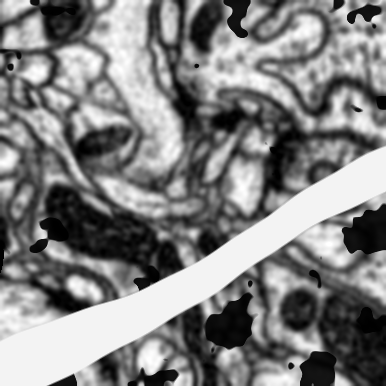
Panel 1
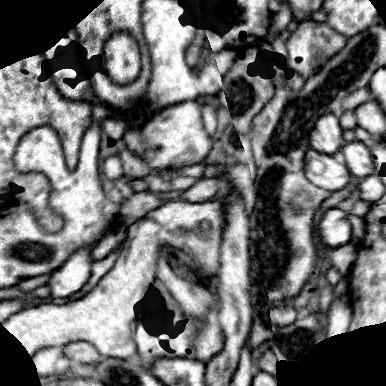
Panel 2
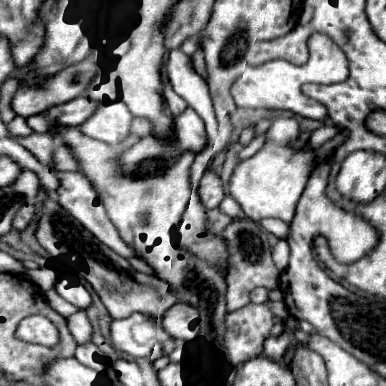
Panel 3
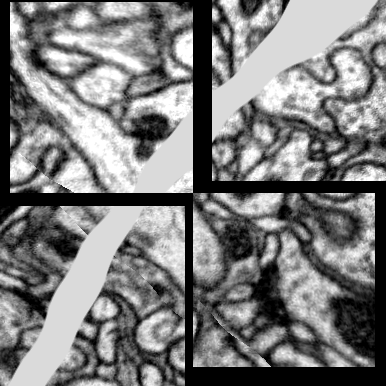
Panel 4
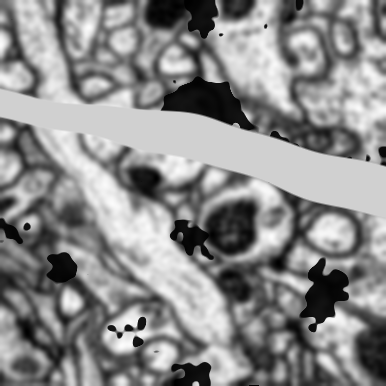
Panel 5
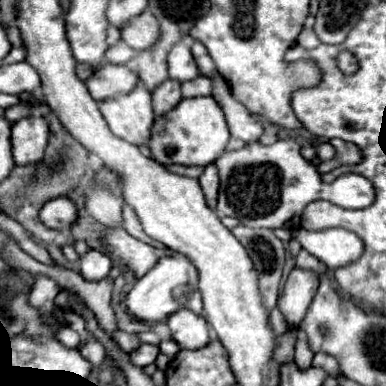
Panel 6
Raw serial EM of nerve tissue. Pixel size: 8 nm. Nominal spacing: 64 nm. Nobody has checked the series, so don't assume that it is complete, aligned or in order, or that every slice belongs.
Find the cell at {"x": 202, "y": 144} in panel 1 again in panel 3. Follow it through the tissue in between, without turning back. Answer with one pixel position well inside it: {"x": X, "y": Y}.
{"x": 259, "y": 141}

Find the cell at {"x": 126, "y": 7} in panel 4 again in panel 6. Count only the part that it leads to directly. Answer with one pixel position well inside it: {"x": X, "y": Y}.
{"x": 145, "y": 33}

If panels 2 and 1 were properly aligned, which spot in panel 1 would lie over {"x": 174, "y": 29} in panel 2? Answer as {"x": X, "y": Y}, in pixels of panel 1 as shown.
{"x": 336, "y": 250}

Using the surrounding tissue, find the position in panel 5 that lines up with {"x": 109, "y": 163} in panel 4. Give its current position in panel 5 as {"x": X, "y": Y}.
{"x": 101, "y": 207}

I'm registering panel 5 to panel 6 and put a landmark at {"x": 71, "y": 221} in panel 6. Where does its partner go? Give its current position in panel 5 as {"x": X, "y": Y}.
{"x": 51, "y": 242}

